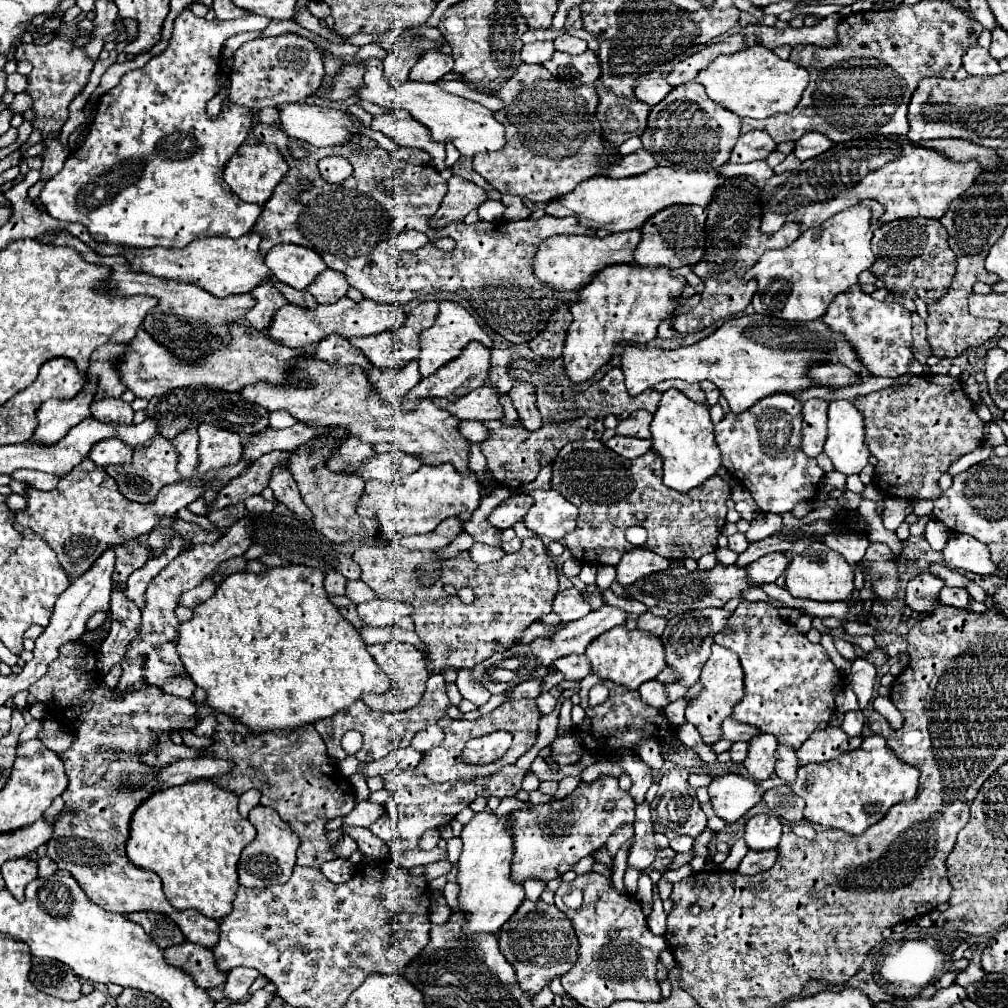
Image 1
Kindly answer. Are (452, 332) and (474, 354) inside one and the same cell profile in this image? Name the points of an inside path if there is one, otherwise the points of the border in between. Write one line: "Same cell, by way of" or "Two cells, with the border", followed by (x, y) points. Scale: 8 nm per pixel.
Two cells, with the border (453, 361), (461, 355), (464, 347), (471, 344), (473, 340), (481, 341), (481, 344), (484, 344), (486, 347), (493, 348)

